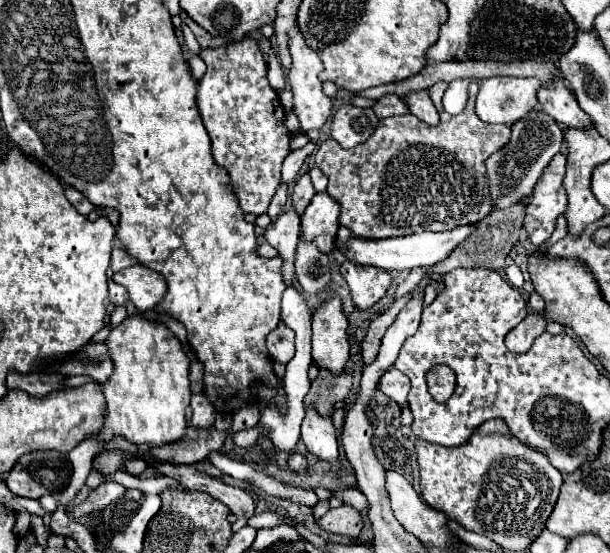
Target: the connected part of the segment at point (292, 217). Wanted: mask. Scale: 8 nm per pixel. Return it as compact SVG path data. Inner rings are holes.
M294 210L282 212L276 220L272 220L272 224L264 230L264 238L270 246L274 246L278 250L278 254L284 260L284 268L282 268L282 276L286 286L294 286L296 284L296 276L294 276L294 252L296 252L296 244L298 244L298 236L300 236L300 216Z

